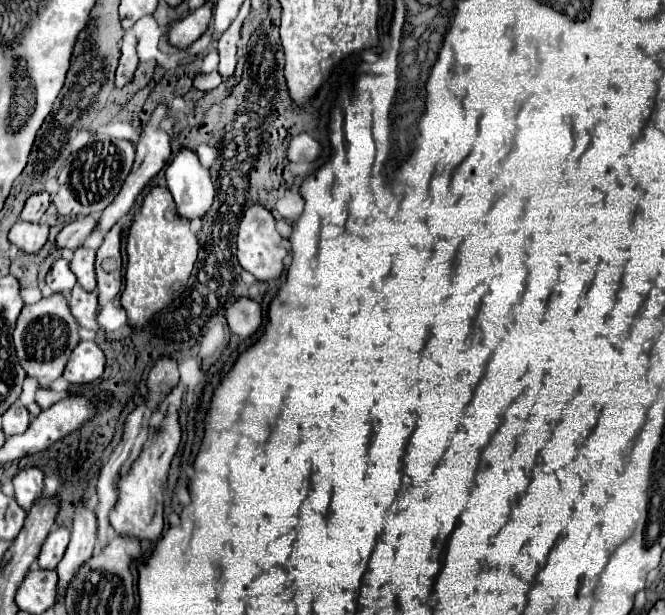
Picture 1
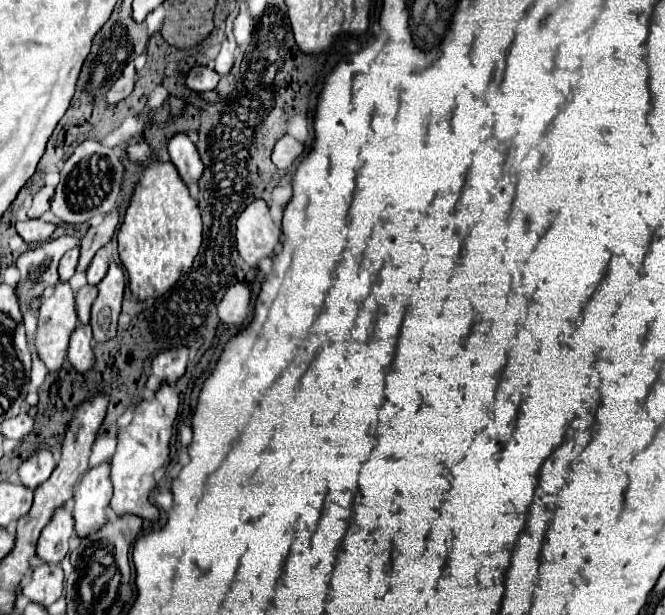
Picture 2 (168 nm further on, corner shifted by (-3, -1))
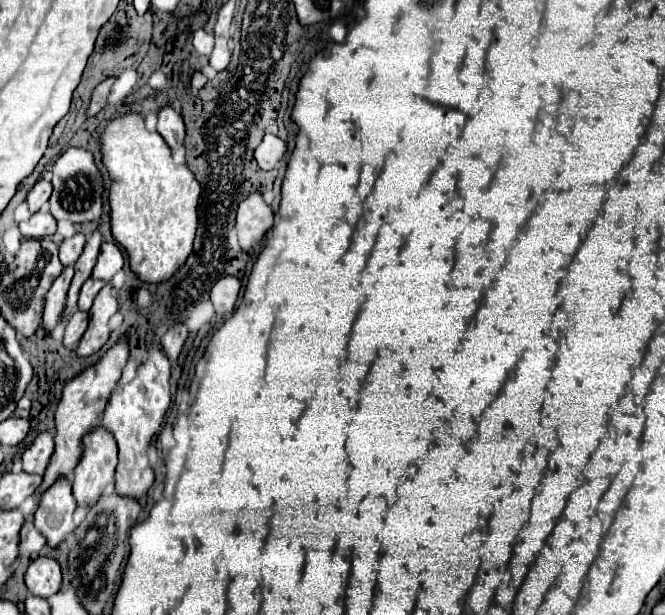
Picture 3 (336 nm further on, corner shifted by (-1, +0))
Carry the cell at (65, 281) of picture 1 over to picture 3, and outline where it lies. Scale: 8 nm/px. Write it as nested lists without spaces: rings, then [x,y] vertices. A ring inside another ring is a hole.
[[[77,232],[75,236],[71,236],[71,238],[67,238],[67,240],[61,242],[61,246],[59,246],[59,258],[61,258],[63,266],[69,266],[69,264],[75,264],[77,262],[77,258],[83,252],[85,240],[87,240],[85,234]]]

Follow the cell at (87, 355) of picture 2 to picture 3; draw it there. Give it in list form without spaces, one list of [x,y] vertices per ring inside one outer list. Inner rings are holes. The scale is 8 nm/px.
[[[81,310],[73,312],[73,316],[69,318],[69,322],[65,326],[63,344],[65,346],[77,346],[77,342],[81,340],[81,336],[87,330],[87,322],[89,322],[89,314],[87,312],[81,312]]]

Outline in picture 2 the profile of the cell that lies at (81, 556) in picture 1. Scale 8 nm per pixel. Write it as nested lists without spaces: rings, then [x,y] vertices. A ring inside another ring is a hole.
[[[109,463],[89,469],[75,487],[75,531],[81,539],[97,533],[107,523],[107,507],[113,489],[109,481]]]

